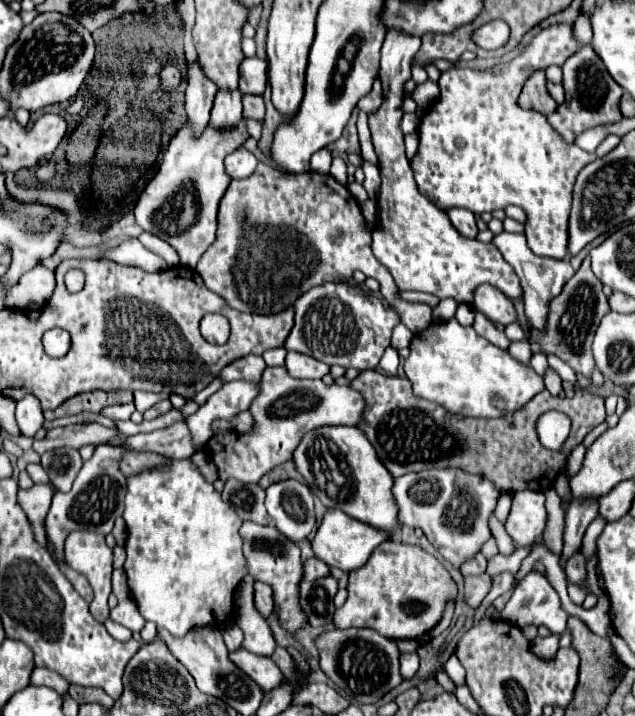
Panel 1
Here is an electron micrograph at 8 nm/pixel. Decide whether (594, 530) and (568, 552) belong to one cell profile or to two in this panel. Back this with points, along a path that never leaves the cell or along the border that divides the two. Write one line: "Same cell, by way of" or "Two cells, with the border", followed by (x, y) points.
Two cells, with the border (581, 553), (582, 540), (584, 534), (589, 525), (594, 521), (598, 514)

